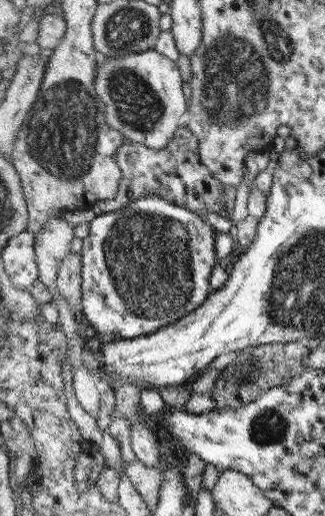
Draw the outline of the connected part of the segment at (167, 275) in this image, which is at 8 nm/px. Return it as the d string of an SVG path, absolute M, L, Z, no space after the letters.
M158 194L135 200L130 207L126 207L116 212L109 212L104 215L99 215L91 224L91 233L85 238L84 256L84 271L85 285L83 290L82 312L87 320L89 320L96 331L100 334L115 334L117 338L135 339L141 336L148 336L158 332L160 329L171 325L172 323L182 320L189 314L199 309L215 292L212 287L212 276L214 270L219 265L218 261L218 236L220 233L216 231L203 216L196 214L195 211L187 207L180 206L175 202L170 202L167 198L162 198Z

